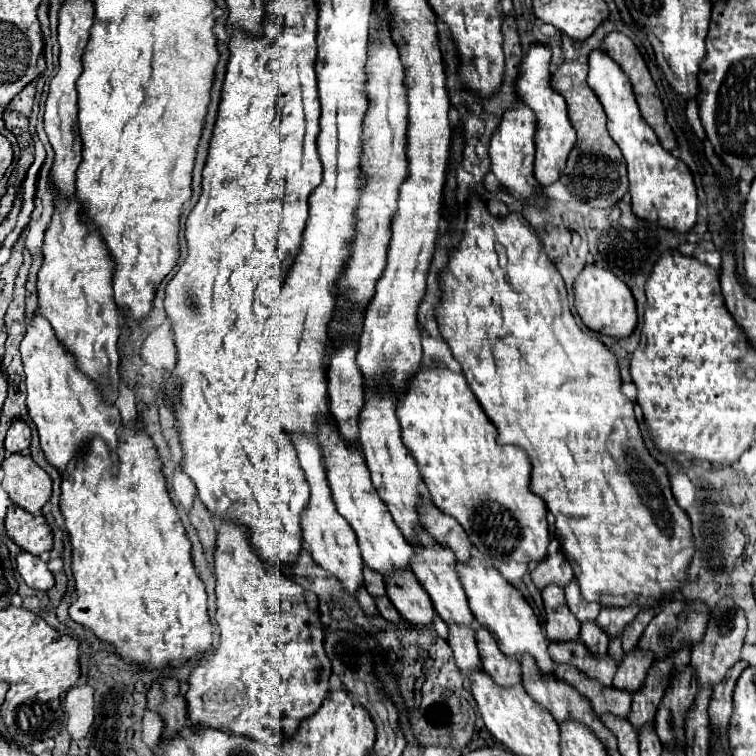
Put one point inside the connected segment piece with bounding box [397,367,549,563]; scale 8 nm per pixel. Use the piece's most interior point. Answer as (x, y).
(485, 486)

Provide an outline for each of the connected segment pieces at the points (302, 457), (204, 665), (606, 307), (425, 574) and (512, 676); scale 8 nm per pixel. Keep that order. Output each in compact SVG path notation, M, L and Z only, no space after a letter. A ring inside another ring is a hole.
M293 439L293 445L297 449L299 463L305 471L307 485L311 489L309 507L305 507L305 515L301 515L303 545L323 569L327 569L329 573L333 573L339 579L341 587L347 593L355 595L357 589L365 585L363 583L363 559L361 559L361 551L357 547L357 537L351 529L351 525L337 513L335 503L331 499L331 489L327 485L327 473L325 473L323 461L321 461L321 449L311 439Z
M221 519L217 527L213 565L219 647L203 657L189 675L189 717L195 725L225 727L235 735L247 735L259 743L273 743L275 737L283 739L283 735L293 735L301 719L313 715L329 693L331 663L323 649L325 627L319 621L319 599L315 593L283 577L279 569L267 569L253 551L247 529L227 519Z
M595 265L585 267L575 281L575 307L583 325L587 325L595 333L623 339L629 337L637 327L637 309L629 287L611 271Z
M425 533L425 547L421 551L415 549L413 555L413 567L411 571L417 575L419 583L423 585L423 589L429 593L429 597L433 599L433 607L437 609L437 613L441 615L441 619L445 623L461 623L461 625L475 625L475 617L467 605L467 597L465 591L461 587L461 581L455 573L455 561L457 557L453 555L453 551L449 551L449 547L441 547L431 535Z
M477 627L477 647L481 655L481 663L485 671L499 685L515 685L521 681L521 667L517 659L509 659L509 655L501 653L493 635L485 631L485 627Z

